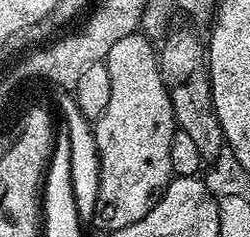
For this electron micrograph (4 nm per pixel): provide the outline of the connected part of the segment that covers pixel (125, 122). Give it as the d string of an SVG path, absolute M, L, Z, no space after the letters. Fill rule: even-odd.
M136 32L118 40L105 61L109 72L109 106L93 126L97 152L111 158L121 156L115 150L139 150L141 154L149 154L149 158L153 156L161 172L171 172L169 144L176 124L169 92L159 75L156 47Z

